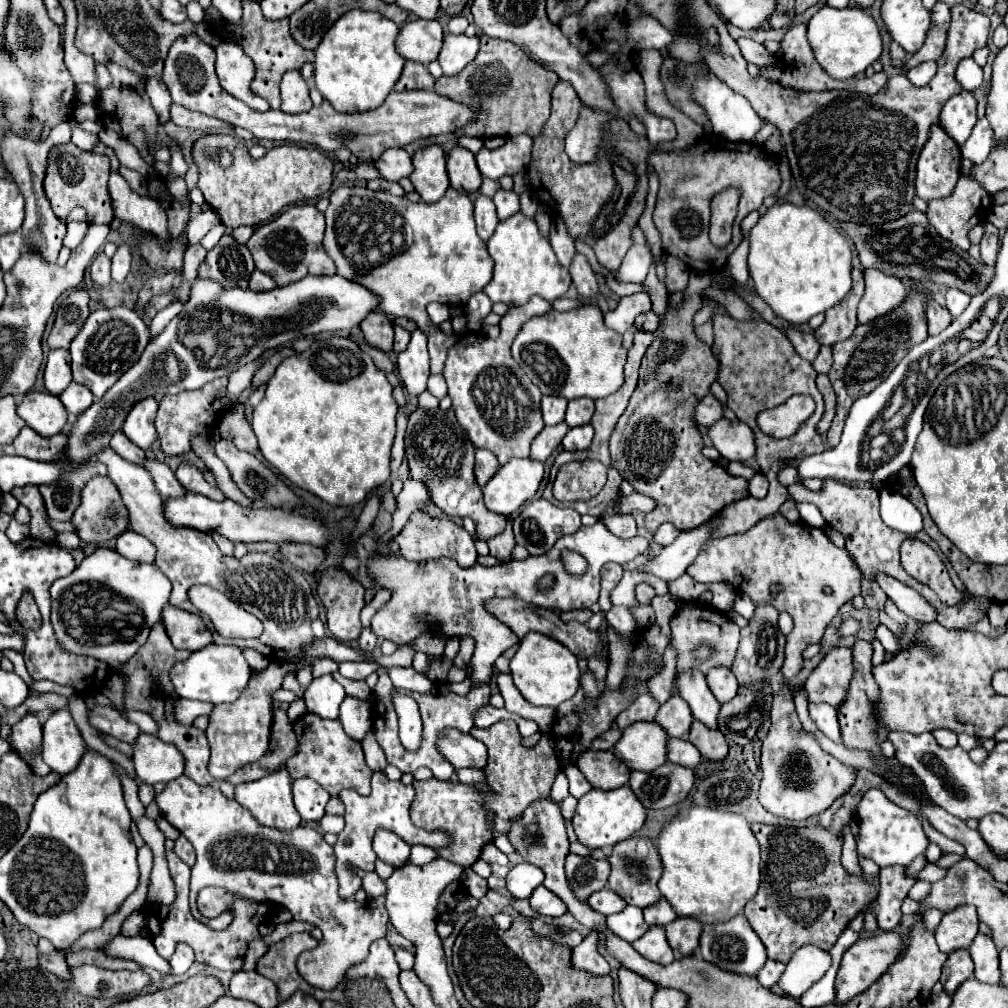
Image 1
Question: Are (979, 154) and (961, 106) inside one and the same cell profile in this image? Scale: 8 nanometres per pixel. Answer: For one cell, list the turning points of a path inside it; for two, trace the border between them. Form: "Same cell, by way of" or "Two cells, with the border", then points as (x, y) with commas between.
Two cells, with the border (960, 146), (964, 145), (964, 142), (966, 142), (966, 140), (969, 138), (969, 135), (972, 133), (972, 130), (974, 129), (977, 120)

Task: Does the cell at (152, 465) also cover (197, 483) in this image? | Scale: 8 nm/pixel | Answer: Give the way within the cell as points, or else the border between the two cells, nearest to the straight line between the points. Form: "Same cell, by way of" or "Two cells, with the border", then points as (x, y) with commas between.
Two cells, with the border (175, 472), (176, 478), (178, 478), (180, 484), (184, 486), (186, 490), (189, 490), (189, 493)

